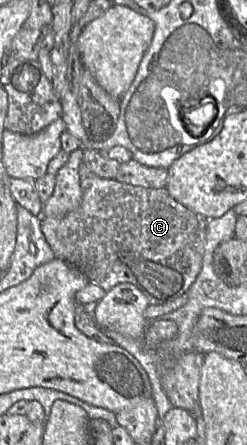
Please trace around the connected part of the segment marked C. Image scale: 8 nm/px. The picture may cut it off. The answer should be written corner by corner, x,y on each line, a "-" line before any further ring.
82,161
79,166
79,177
80,186
82,190
82,199
80,205
75,210
71,211
70,213
61,218
49,218
42,216
41,230
46,238
46,241
53,250
55,257
62,259
70,265
80,269
90,282
96,283
106,292
111,290
114,286
125,282
137,286
146,297
149,305
164,304
166,302
174,300
183,293
187,292
190,286
196,280
201,270
207,222
210,218
206,218
203,215
197,214
196,212
192,211
191,209
176,201
170,195
166,187
146,188
142,186
122,183
115,178
102,178
94,174
84,161

